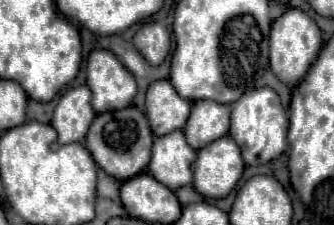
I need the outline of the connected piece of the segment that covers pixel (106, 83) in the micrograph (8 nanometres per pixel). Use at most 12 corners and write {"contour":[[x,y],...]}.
{"contour":[[107,49],[87,59],[97,113],[125,109],[135,77]]}

